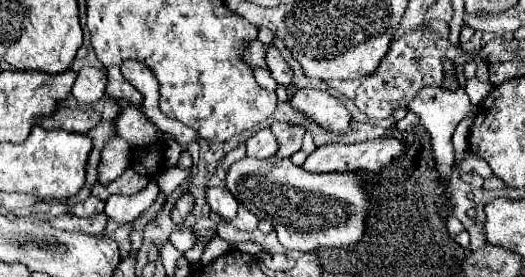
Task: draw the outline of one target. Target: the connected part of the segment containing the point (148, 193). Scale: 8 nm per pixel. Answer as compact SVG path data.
M150 179L150 183L134 193L134 195L112 195L106 201L104 213L108 219L116 221L118 225L130 225L134 223L146 209L150 209L158 197L158 185L154 179Z

